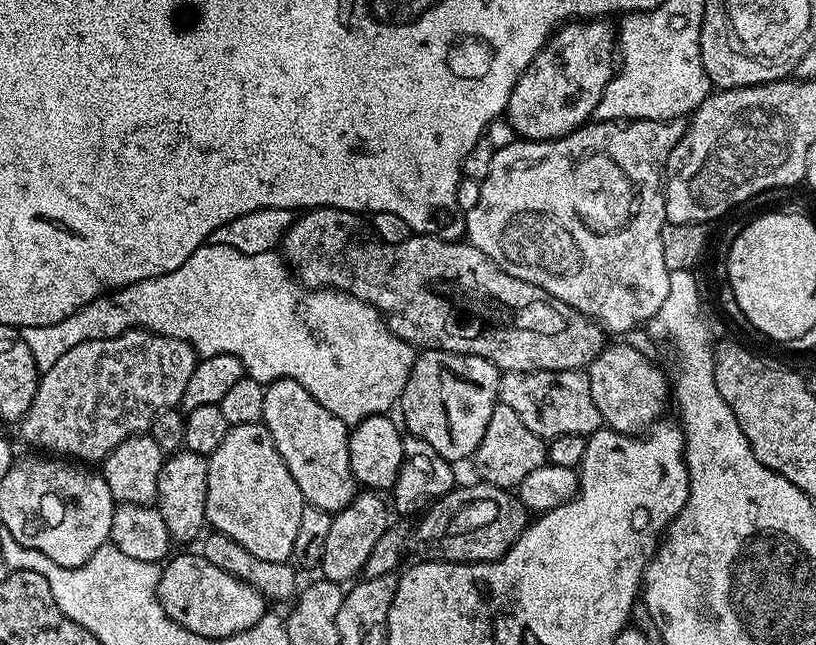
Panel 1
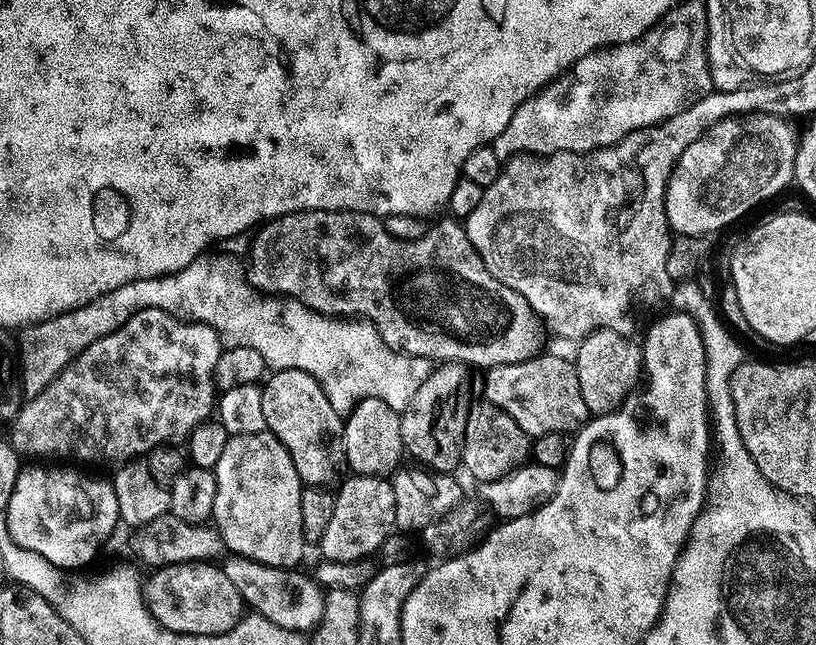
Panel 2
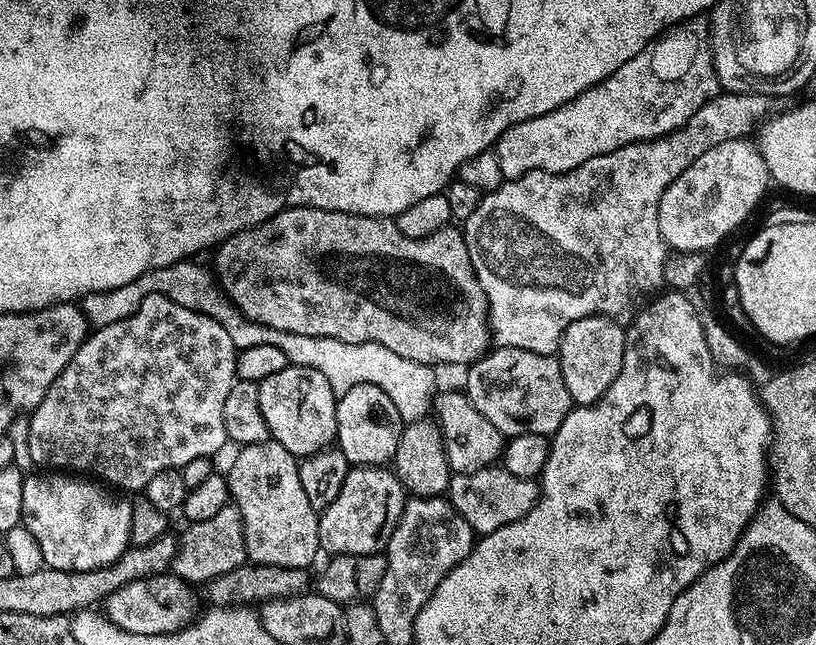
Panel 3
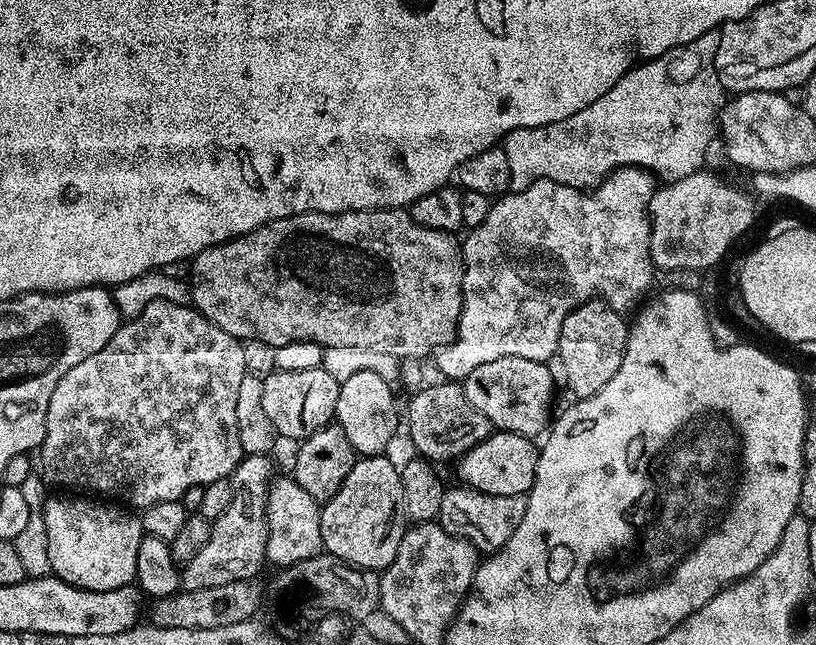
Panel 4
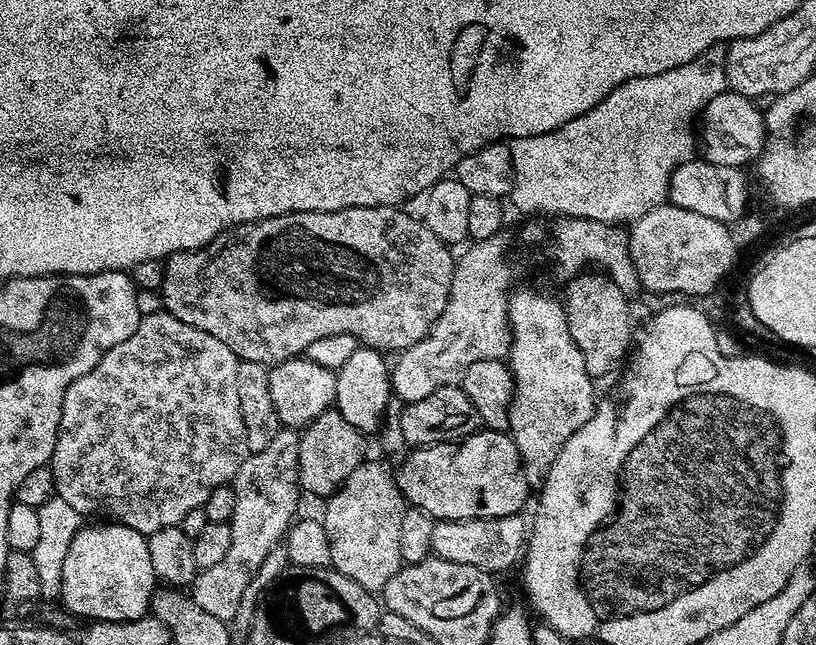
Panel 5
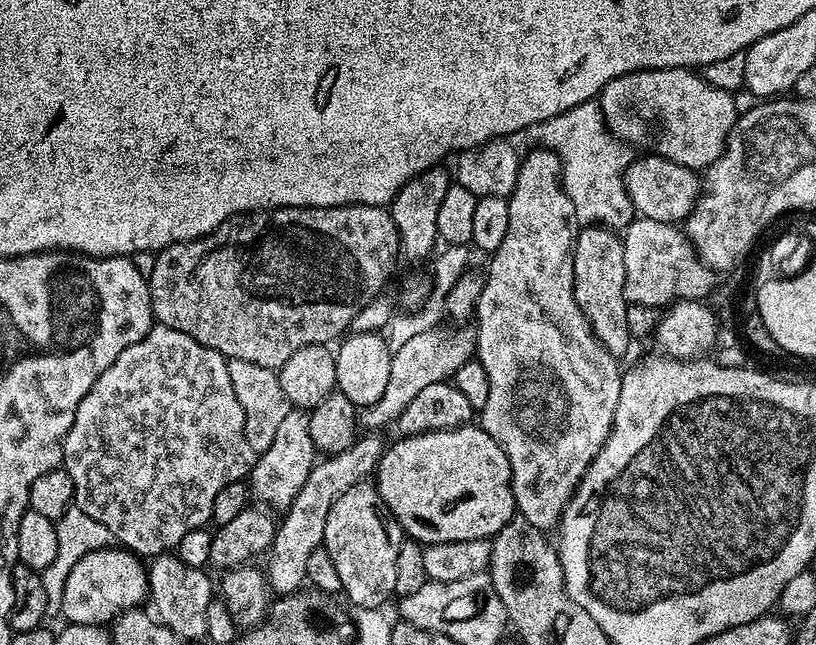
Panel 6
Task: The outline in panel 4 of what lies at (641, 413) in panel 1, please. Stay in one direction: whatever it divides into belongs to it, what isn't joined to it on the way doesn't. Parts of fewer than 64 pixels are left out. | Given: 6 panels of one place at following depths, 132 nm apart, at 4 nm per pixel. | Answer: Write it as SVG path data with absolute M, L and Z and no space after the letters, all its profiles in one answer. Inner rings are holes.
M599 298L587 300L566 314L560 331L558 361L573 397L585 400L598 394L598 390L602 390L602 386L606 386L606 382L618 374L618 366L622 366L622 358L626 354L629 327L629 321L621 313L615 312Z

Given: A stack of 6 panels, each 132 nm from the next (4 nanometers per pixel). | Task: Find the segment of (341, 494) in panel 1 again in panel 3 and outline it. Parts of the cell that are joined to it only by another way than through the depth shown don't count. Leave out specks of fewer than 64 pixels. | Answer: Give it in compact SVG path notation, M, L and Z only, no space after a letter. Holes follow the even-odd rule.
M289 364L261 380L258 390L258 406L262 406L262 418L266 418L268 435L277 440L290 455L303 458L333 447L336 438L337 393L319 370L310 366Z

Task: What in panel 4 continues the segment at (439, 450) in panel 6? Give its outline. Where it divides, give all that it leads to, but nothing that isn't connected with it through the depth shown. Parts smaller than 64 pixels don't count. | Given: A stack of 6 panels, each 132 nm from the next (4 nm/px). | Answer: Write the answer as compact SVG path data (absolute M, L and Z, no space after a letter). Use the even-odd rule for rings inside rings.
M493 431L478 446L460 457L455 465L456 476L461 485L494 496L522 496L527 494L536 481L536 467L540 449L530 436L513 432Z

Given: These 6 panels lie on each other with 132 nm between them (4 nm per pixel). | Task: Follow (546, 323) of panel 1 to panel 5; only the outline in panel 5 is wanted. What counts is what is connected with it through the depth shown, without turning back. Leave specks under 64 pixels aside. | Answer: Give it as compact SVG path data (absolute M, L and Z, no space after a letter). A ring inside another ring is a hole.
M383 204L377 208L347 208L333 212L287 212L274 218L262 218L227 228L225 232L219 232L205 248L176 252L163 261L165 276L159 288L163 311L186 322L186 326L198 326L198 330L214 334L218 342L226 342L226 346L234 350L237 360L249 360L265 366L281 364L301 355L304 348L310 346L310 342L318 342L318 338L326 338L326 334L354 334L361 345L387 350L389 353L392 351L392 354L399 353L414 346L414 342L426 338L442 310L446 310L457 261L453 249L444 244L442 238L437 238L424 225L423 219L416 217L415 220L404 210L400 206Z

